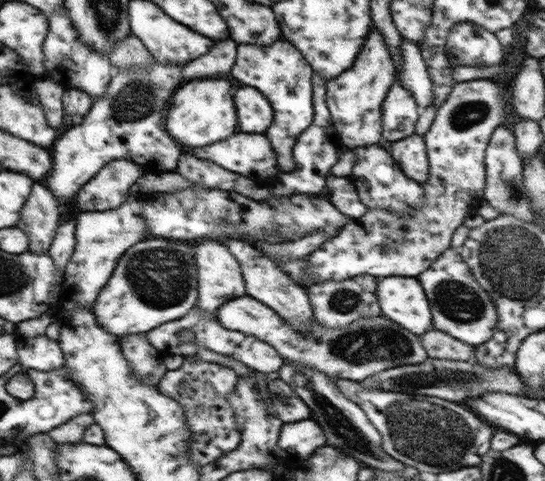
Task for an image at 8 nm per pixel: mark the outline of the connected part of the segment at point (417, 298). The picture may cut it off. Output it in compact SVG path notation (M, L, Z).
M378 278L375 295L379 299L383 317L409 329L415 335L423 335L433 329L429 300L417 278Z

